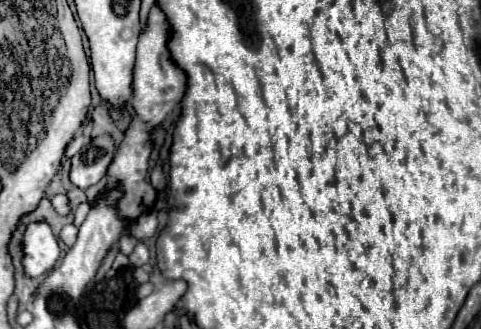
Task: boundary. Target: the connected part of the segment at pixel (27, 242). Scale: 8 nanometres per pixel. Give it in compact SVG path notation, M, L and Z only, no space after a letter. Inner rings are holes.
M46 219L28 223L22 237L22 265L26 277L42 277L60 257L60 245Z

